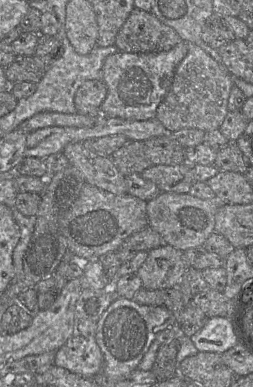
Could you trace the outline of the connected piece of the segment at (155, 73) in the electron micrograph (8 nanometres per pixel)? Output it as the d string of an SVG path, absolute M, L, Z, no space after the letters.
M180 42L168 51L151 53L125 53L117 52L109 55L102 67L102 77L107 87L107 95L100 107L100 113L104 117L122 118L127 120L144 121L156 118L159 104L166 96L177 66L188 53L187 42Z

